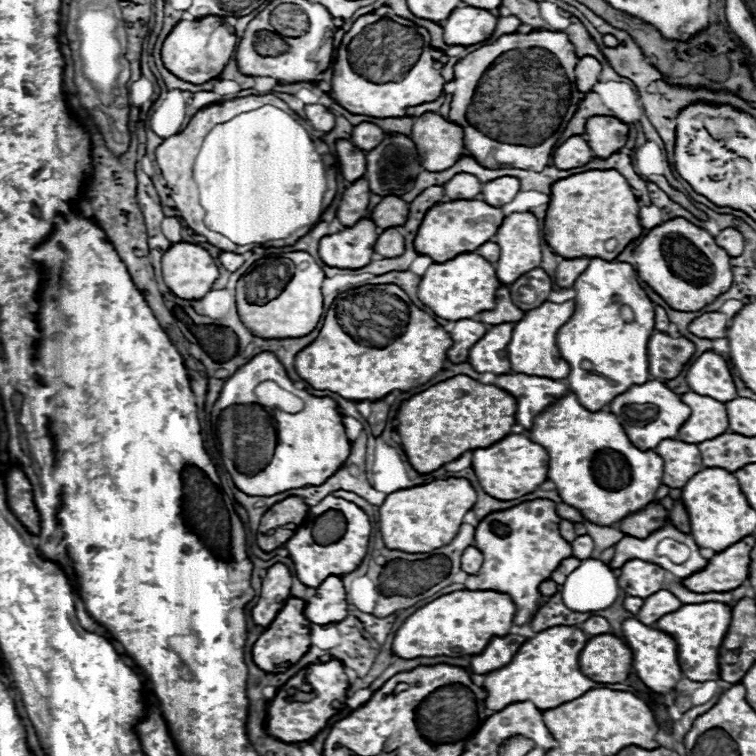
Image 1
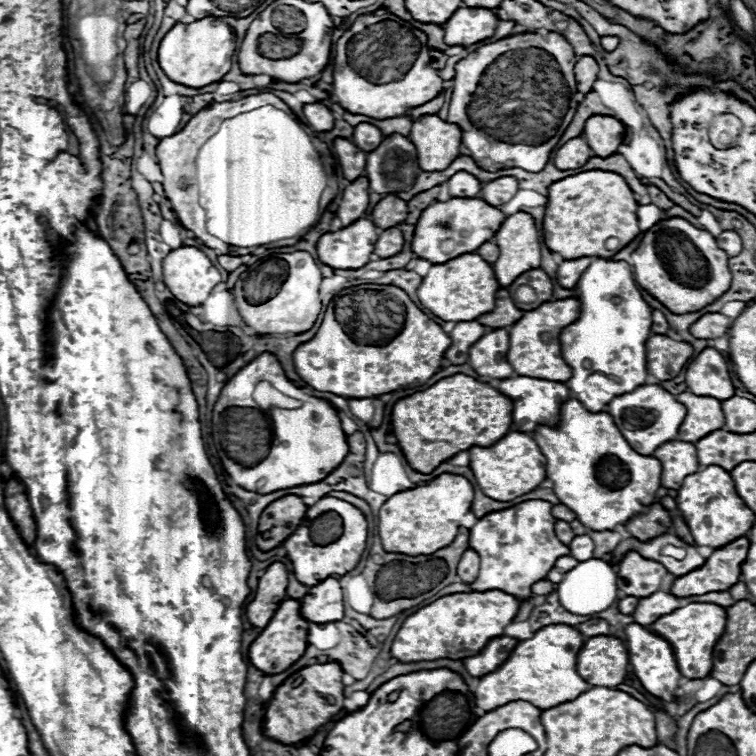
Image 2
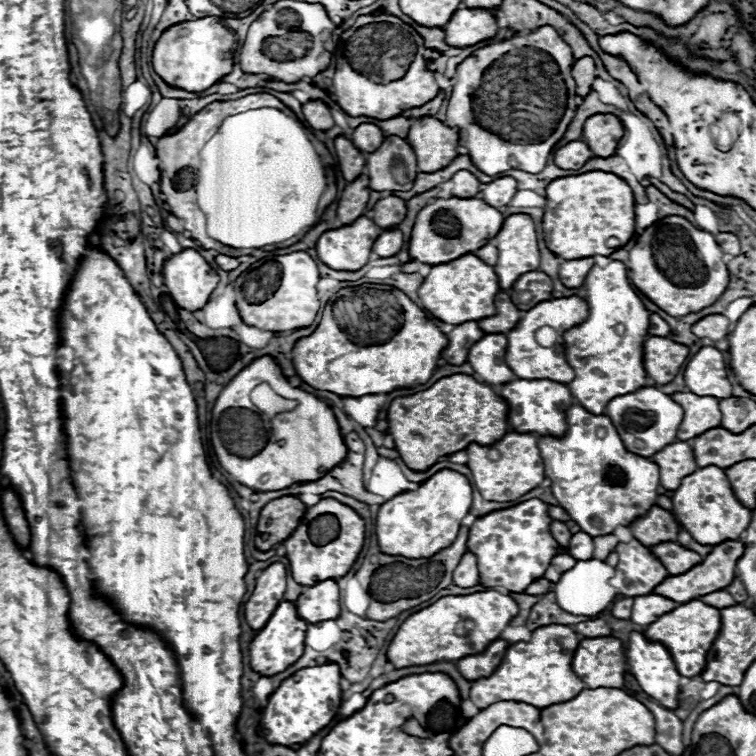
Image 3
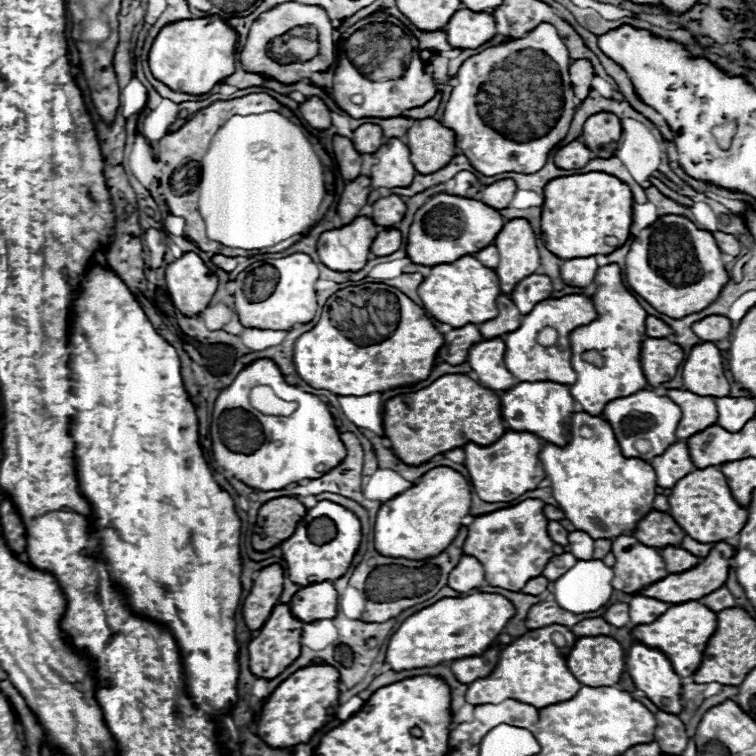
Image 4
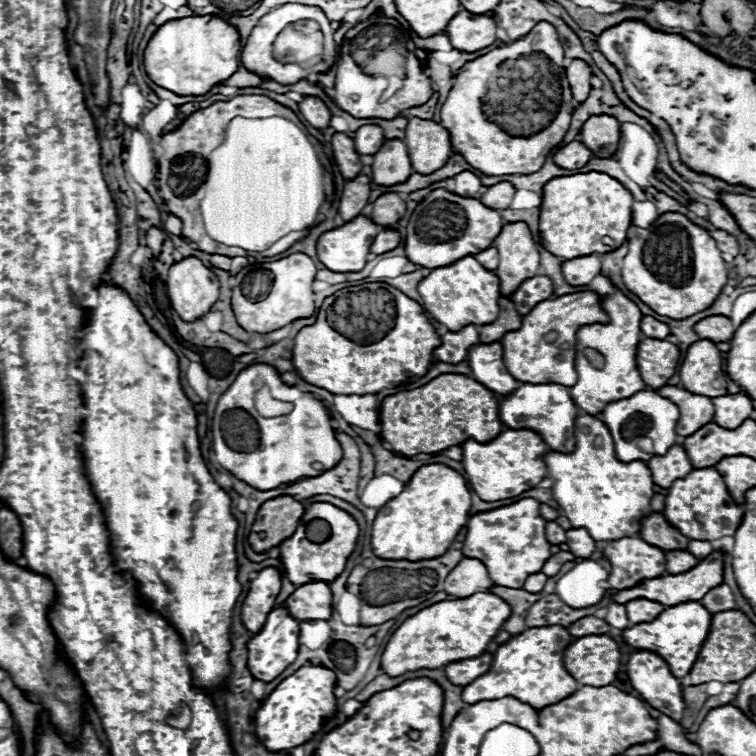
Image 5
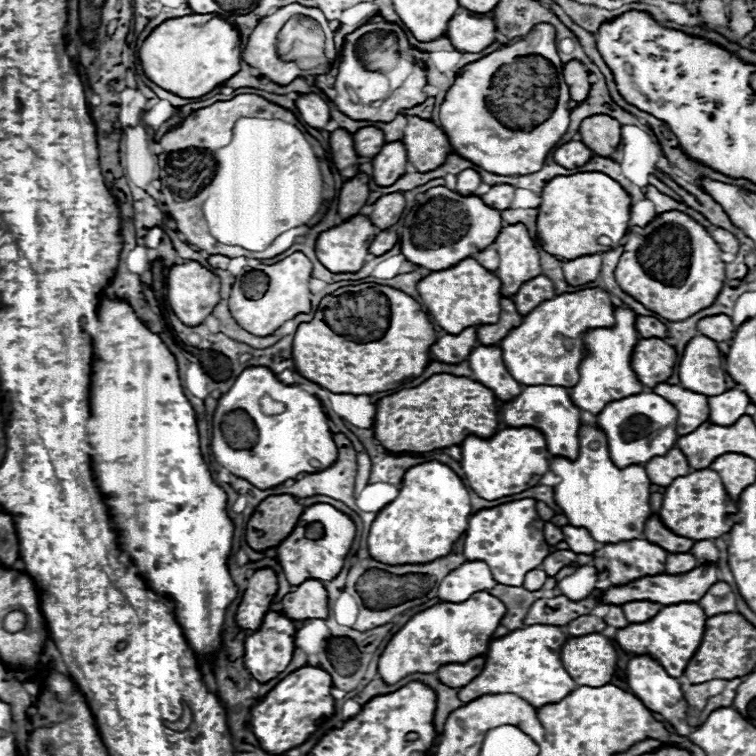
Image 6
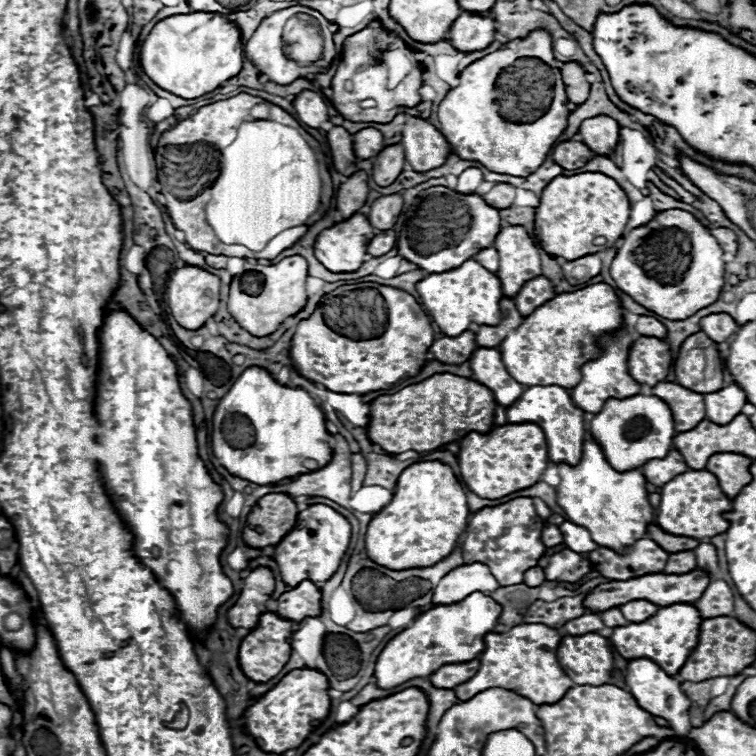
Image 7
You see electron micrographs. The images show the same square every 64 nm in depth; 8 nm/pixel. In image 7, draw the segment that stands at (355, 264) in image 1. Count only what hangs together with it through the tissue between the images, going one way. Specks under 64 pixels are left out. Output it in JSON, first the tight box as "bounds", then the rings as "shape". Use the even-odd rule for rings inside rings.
{"bounds":[314,214,376,272],"shape":[[[364,214],[322,230],[314,244],[314,256],[332,272],[356,272],[364,264],[368,242],[376,236]]]}

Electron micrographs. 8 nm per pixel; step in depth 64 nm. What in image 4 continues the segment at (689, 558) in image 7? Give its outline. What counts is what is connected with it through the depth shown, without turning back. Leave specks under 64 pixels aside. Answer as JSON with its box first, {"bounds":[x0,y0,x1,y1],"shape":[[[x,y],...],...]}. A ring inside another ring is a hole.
{"bounds":[660,546,700,574],"shape":[[[674,546],[660,548],[660,556],[664,558],[664,564],[668,566],[670,574],[686,572],[686,570],[694,568],[700,562],[700,558],[696,558],[692,552],[684,550],[684,548],[674,548]]]}

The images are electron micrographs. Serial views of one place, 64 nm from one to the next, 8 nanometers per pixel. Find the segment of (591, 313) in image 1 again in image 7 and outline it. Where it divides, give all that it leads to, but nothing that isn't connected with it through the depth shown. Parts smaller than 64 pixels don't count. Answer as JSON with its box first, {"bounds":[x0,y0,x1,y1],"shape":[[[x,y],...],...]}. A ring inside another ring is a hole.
{"bounds":[568,322,640,414],"shape":[[[622,322],[622,326],[616,332],[604,334],[598,340],[598,346],[602,348],[602,354],[596,360],[590,360],[582,366],[580,382],[574,388],[568,390],[570,396],[572,396],[572,402],[580,410],[592,412],[592,414],[598,414],[602,410],[604,402],[610,400],[610,398],[622,400],[622,398],[628,398],[628,396],[634,396],[634,394],[640,392],[640,384],[628,372],[628,352],[630,352],[630,346],[632,346],[632,338],[626,330],[626,322]]]}

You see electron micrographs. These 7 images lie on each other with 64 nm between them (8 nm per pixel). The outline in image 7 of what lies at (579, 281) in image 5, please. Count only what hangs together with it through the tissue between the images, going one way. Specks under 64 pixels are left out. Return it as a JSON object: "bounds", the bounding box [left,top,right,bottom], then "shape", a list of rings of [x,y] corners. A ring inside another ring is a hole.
{"bounds":[562,254,602,286],"shape":[[[588,254],[588,256],[578,258],[578,260],[562,262],[564,278],[566,278],[572,286],[584,284],[584,282],[588,282],[590,278],[598,276],[598,274],[600,274],[600,268],[602,268],[602,260],[600,260],[598,254]]]}

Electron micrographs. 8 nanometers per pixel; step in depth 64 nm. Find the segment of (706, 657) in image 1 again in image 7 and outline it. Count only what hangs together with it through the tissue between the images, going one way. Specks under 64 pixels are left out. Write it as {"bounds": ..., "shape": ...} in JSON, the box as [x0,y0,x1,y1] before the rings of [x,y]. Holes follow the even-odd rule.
{"bounds":[608,604,700,676],"shape":[[[672,604],[672,606],[662,606],[652,618],[640,624],[628,624],[628,626],[616,626],[614,634],[608,638],[610,644],[624,656],[626,660],[634,658],[650,658],[654,660],[666,674],[678,676],[680,668],[692,654],[692,650],[698,644],[700,636],[700,612],[696,610],[694,604]]]}

